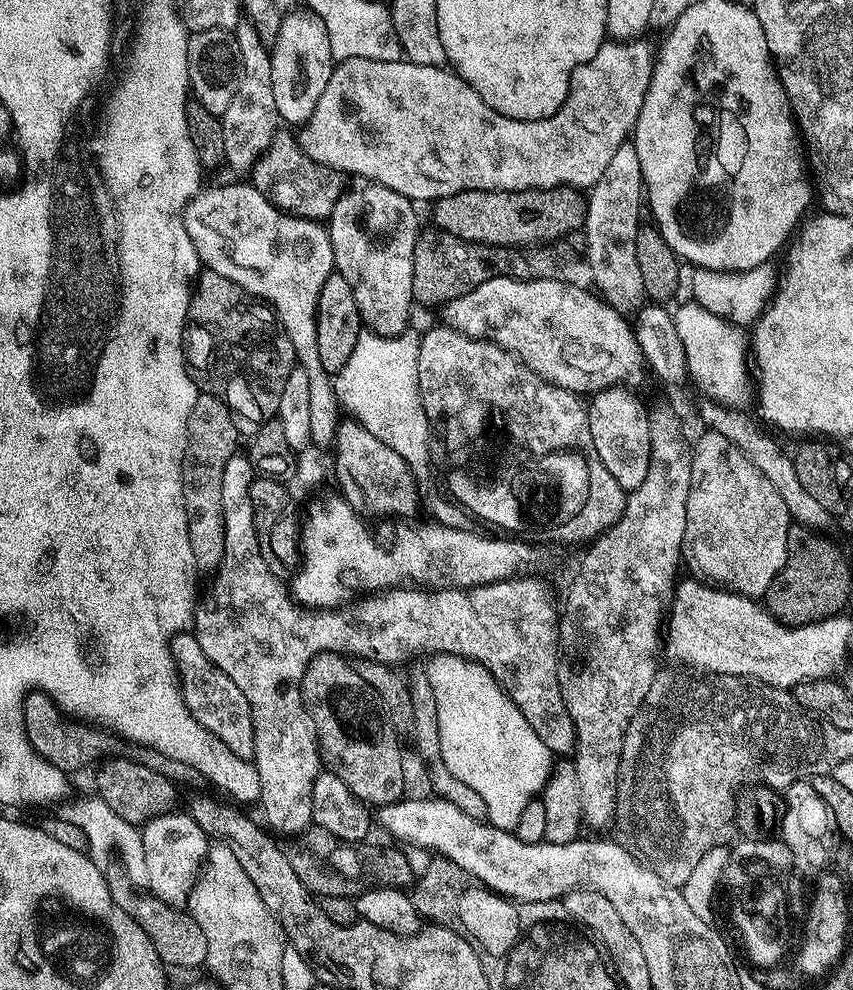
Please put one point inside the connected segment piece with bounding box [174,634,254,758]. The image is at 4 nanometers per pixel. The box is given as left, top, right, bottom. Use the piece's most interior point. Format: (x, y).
(218, 705)

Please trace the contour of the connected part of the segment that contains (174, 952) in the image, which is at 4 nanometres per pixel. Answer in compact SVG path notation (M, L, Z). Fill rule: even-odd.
M111 863L105 869L107 889L115 903L140 926L147 937L150 938L155 952L158 954L165 967L171 968L196 968L203 967L206 963L207 941L206 934L202 931L191 913L171 907L168 903L153 895L147 889L141 890L132 882L131 873L125 871L122 864Z

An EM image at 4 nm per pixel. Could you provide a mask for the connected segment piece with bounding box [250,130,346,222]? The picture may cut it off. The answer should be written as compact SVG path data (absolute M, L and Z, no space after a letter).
M288 130L277 131L276 137L270 142L267 151L252 168L250 183L259 192L265 193L281 212L286 212L289 216L301 216L304 220L315 220L317 222L327 221L328 217L332 215L334 206L346 191L345 177L341 173L335 172L333 168L327 168L310 159L306 153L300 151L299 139L293 133L291 136L290 133L284 131Z

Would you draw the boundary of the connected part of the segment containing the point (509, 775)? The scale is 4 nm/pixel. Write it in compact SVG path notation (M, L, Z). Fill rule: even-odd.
M436 654L429 660L432 661L426 664L426 671L430 686L434 686L434 698L438 698L442 758L450 774L466 785L473 797L480 796L476 798L482 805L487 823L493 828L501 828L503 832L512 832L518 826L522 810L526 810L528 803L543 793L548 777L552 775L554 759L547 742L543 740L545 737L530 726L524 711L509 698L504 687L479 660L455 654Z

